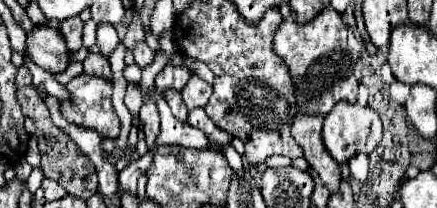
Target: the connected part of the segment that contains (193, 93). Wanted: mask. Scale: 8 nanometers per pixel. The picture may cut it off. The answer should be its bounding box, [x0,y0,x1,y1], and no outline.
[181,75,213,109]

